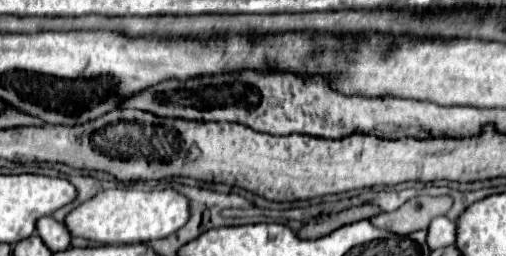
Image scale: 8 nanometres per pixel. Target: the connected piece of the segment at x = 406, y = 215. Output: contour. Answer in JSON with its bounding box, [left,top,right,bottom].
[369,197,451,235]

